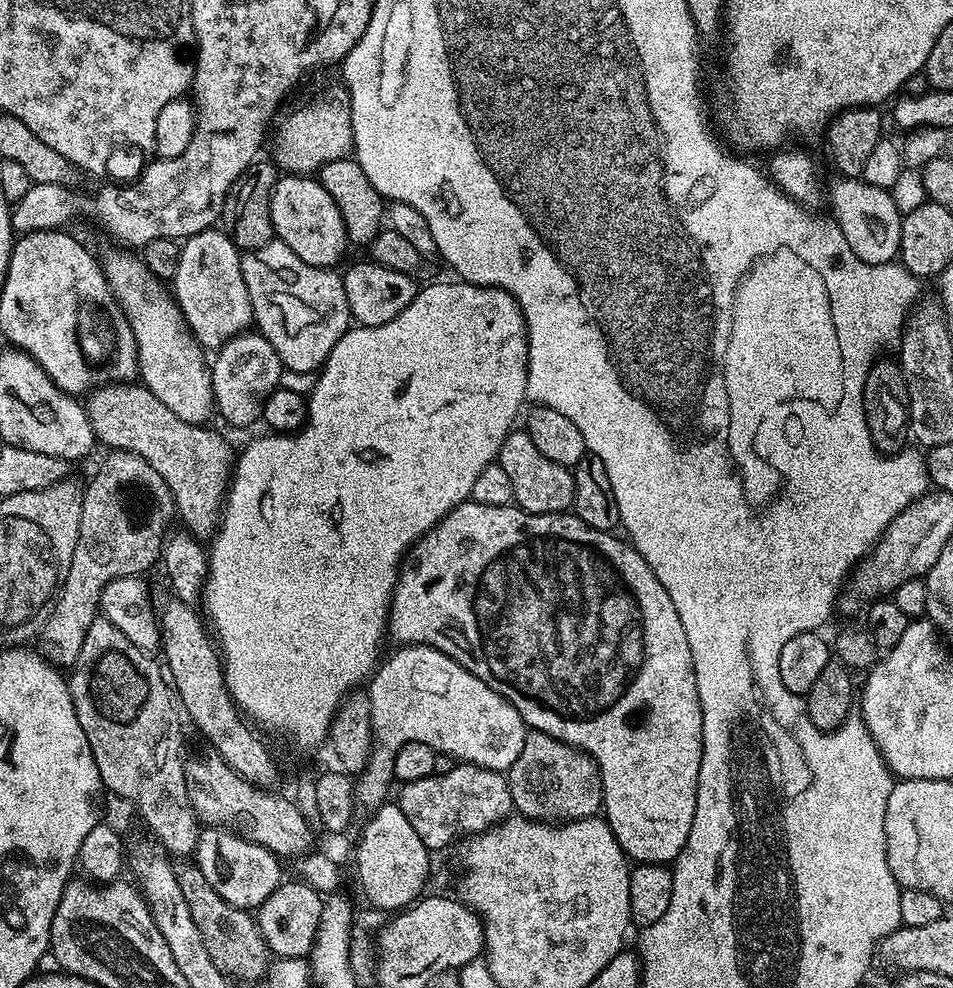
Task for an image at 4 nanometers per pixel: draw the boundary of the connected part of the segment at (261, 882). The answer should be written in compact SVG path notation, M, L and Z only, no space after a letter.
M204 826L196 843L194 864L211 886L230 904L230 906L256 910L282 882L280 876L281 857L275 856L266 846L260 846L239 836L228 828Z

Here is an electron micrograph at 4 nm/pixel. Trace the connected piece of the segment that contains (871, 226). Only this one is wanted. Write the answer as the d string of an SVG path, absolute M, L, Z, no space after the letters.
M836 178L832 189L827 189L826 200L832 203L831 219L842 230L842 238L850 242L850 250L862 262L886 264L897 259L900 251L900 222L902 215L895 208L891 191L870 186L859 178Z

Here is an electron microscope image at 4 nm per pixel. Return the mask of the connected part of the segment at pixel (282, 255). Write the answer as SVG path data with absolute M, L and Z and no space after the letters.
M273 238L269 244L255 248L253 252L244 252L240 257L242 266L242 282L246 282L246 290L250 294L252 318L260 335L274 346L281 364L289 373L312 372L324 367L330 350L338 342L338 338L346 335L353 323L350 306L346 302L346 286L343 275L330 268L310 266L290 250L282 241Z

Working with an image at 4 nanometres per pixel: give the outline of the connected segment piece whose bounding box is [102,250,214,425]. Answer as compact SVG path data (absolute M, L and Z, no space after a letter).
M120 251L124 252L112 252L108 257L103 257L102 267L104 274L108 279L108 285L110 285L112 288L112 295L115 296L116 301L120 303L120 309L122 309L126 314L126 318L130 322L130 330L134 330L137 360L138 366L140 367L140 371L138 373L139 379L142 381L144 387L149 388L150 391L152 391L154 398L158 398L158 402L165 404L169 410L174 410L174 414L178 414L178 418L182 422L207 425L209 421L211 421L208 419L211 418L212 412L214 416L214 401L212 399L212 369L210 367L209 361L207 359L204 361L204 356L206 356L205 349L201 348L198 341L196 341L195 336L192 335L192 331L188 328L188 325L184 323L184 315L180 313L180 308L176 305L175 299L173 299L173 297L170 295L169 289L165 287L161 281L157 280L154 274L150 274L150 270L145 266L143 259L141 259L139 255L133 254L131 251Z

